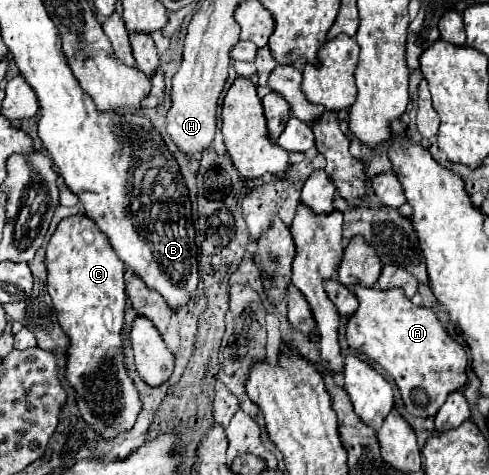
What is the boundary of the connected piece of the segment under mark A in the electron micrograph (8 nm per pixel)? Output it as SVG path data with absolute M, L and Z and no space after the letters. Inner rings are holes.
M354 287L360 303L356 313L348 317L348 345L372 361L376 361L396 381L406 411L416 417L434 417L448 393L466 385L466 353L444 331L442 323L428 307L416 307L402 289L382 291L378 287Z

